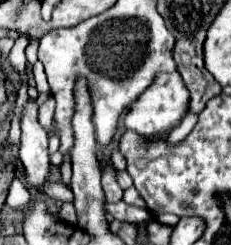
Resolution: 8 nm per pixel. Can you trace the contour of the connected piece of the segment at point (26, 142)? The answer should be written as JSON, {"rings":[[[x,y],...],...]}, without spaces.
{"rings":[[[30,100],[30,104],[24,108],[22,116],[22,138],[20,138],[20,162],[24,166],[26,182],[32,188],[38,188],[44,182],[50,182],[52,176],[52,164],[48,154],[48,136],[44,128],[38,124],[38,108],[36,102]]]}

